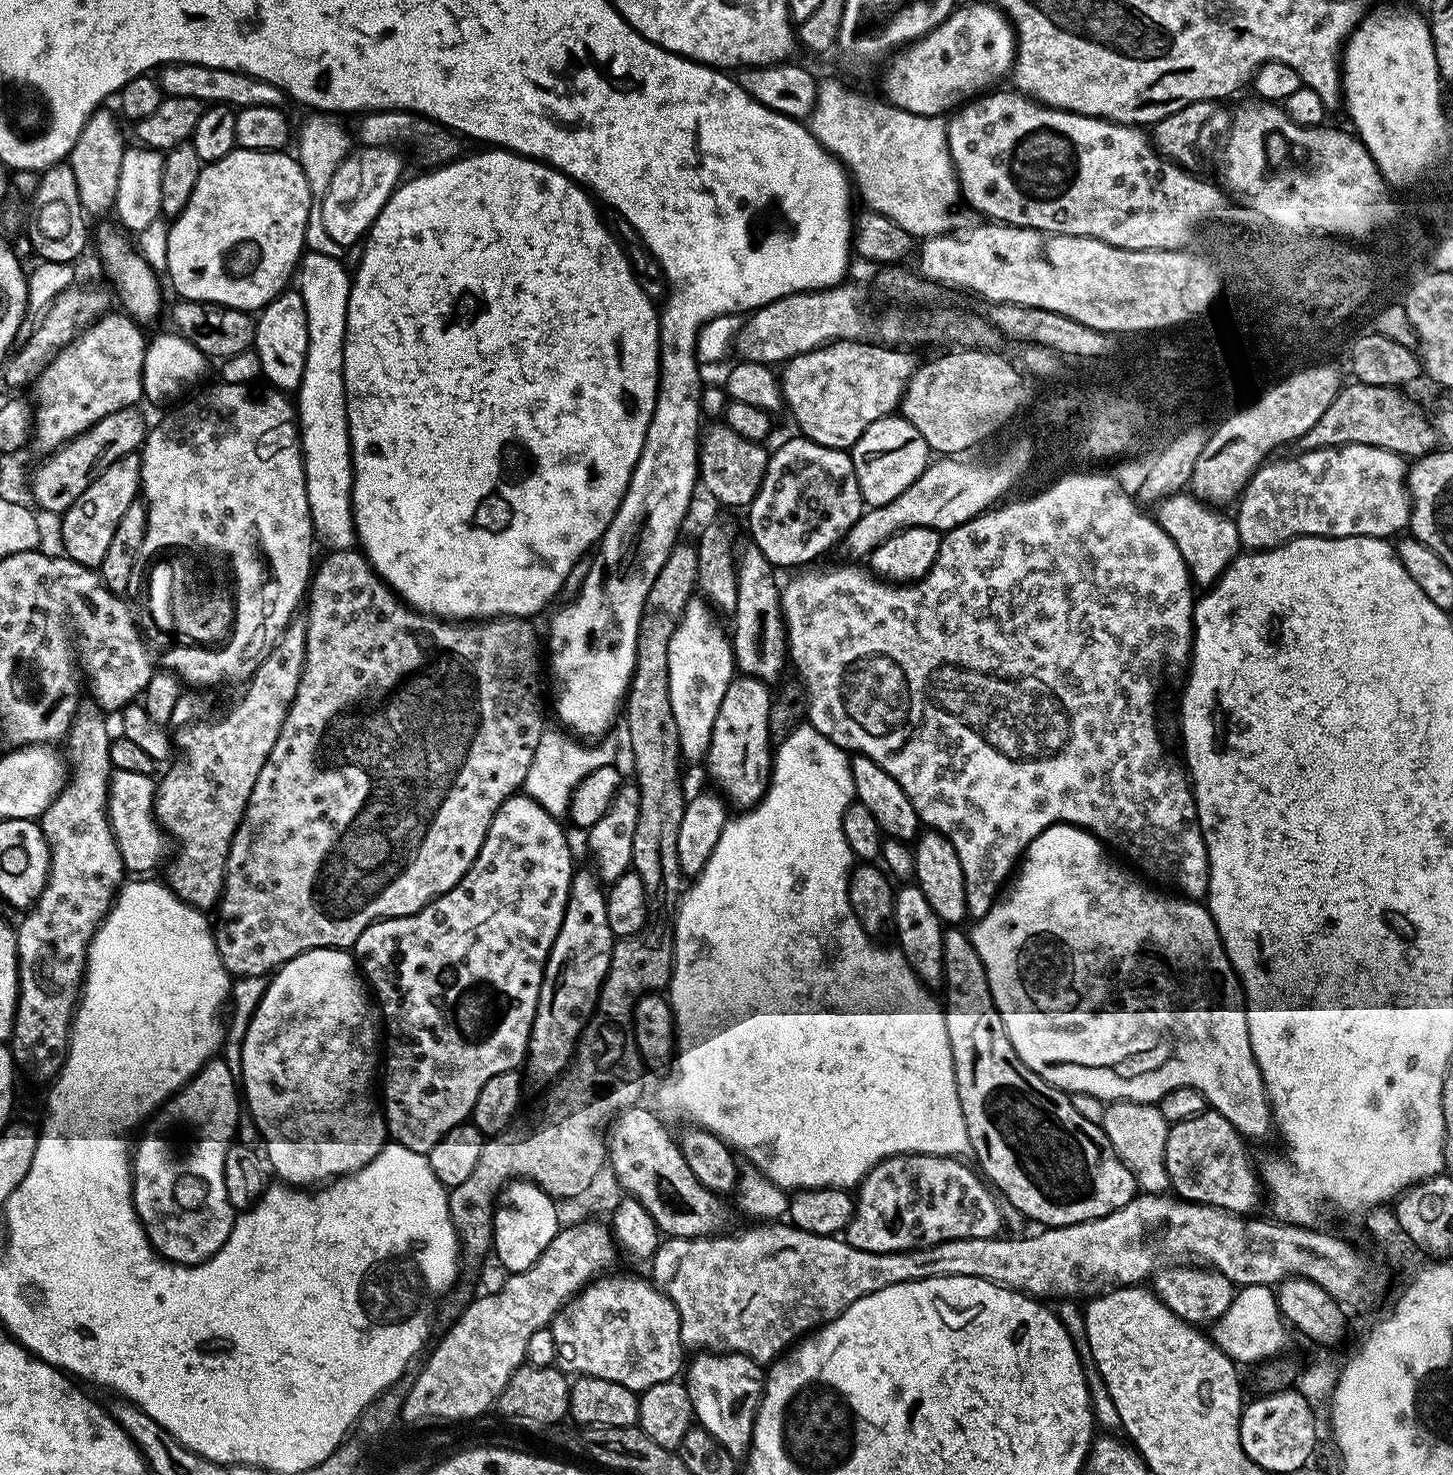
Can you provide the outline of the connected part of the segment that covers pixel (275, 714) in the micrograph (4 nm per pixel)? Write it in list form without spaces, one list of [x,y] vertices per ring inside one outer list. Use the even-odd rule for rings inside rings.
[[[293,618],[284,627],[284,632],[276,639],[268,655],[248,677],[243,685],[244,693],[237,698],[236,705],[221,720],[204,720],[208,716],[208,704],[196,690],[185,691],[178,698],[178,706],[174,706],[172,724],[177,728],[176,733],[171,733],[170,739],[175,751],[181,752],[181,756],[177,755],[167,765],[168,773],[161,780],[159,778],[155,785],[155,819],[170,837],[171,843],[176,843],[176,857],[167,861],[168,888],[191,908],[212,910],[220,902],[220,895],[224,892],[224,871],[230,842],[242,822],[250,794],[254,790],[254,782],[258,782],[258,774],[262,774],[262,766],[266,766],[266,758],[270,750],[274,750],[274,742],[278,742],[282,722],[286,722],[286,714],[298,690],[305,658],[304,622],[303,619]]]

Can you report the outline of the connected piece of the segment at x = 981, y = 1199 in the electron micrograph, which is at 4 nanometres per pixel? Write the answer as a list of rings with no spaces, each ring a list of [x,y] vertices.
[[[909,1152],[906,1156],[888,1156],[882,1162],[878,1162],[866,1174],[866,1178],[860,1181],[858,1191],[855,1193],[856,1213],[852,1215],[852,1221],[846,1229],[846,1239],[850,1246],[858,1250],[866,1250],[874,1254],[890,1254],[891,1252],[908,1252],[911,1248],[929,1248],[942,1242],[950,1242],[958,1238],[990,1238],[1001,1235],[1000,1229],[1000,1204],[997,1193],[982,1179],[981,1173],[975,1167],[967,1168],[963,1159],[955,1156],[920,1156],[916,1152]]]

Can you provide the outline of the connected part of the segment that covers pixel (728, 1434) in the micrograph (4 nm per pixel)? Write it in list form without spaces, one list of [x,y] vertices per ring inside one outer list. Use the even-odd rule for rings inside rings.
[[[700,1350],[686,1364],[686,1387],[695,1423],[705,1428],[729,1454],[744,1458],[752,1447],[752,1431],[764,1397],[765,1369],[757,1360],[737,1352]]]

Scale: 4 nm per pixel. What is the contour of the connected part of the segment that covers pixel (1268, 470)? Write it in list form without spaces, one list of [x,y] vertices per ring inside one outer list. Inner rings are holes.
[[[1343,444],[1337,448],[1300,450],[1297,456],[1288,456],[1285,460],[1274,459],[1257,468],[1238,500],[1240,513],[1235,513],[1234,519],[1245,549],[1277,548],[1297,536],[1373,536],[1382,540],[1409,527],[1410,501],[1404,456],[1378,446]]]

